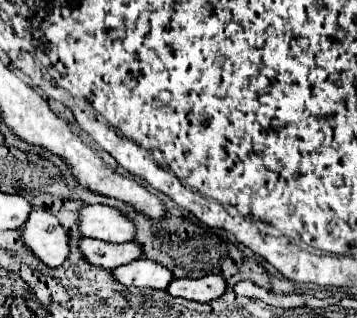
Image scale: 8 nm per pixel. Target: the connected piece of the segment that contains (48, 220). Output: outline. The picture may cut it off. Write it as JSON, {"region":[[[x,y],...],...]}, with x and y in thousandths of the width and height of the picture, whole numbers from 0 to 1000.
{"region":[[[90,654],[78,692],[56,717],[56,755],[134,843],[157,843],[185,818],[185,730],[146,673],[129,673],[129,660]]]}

